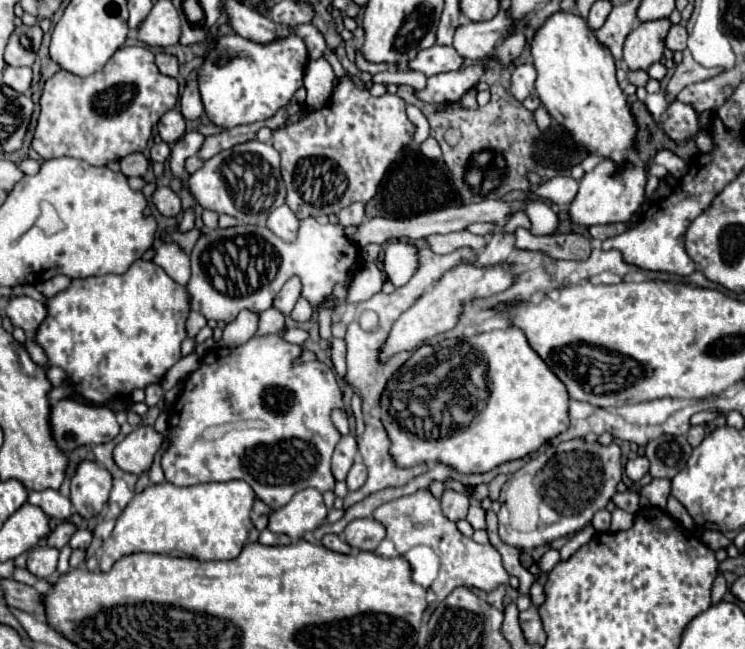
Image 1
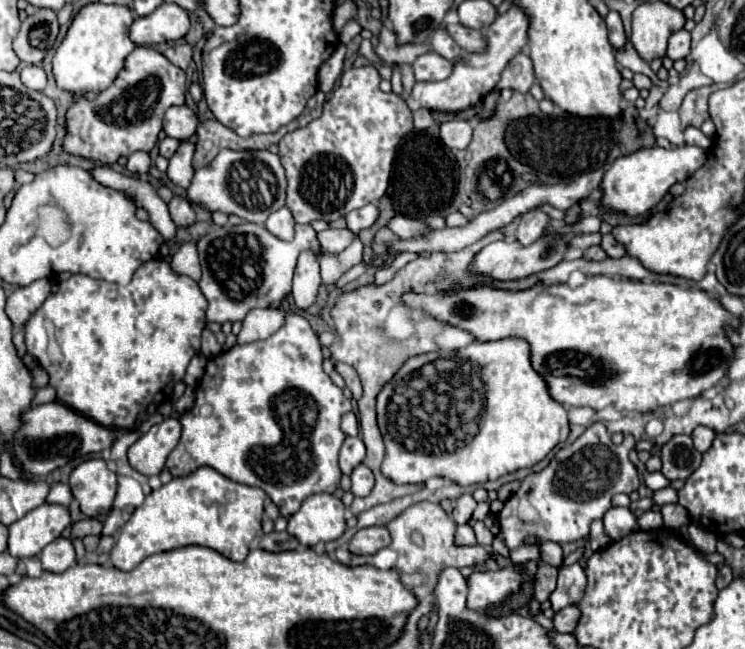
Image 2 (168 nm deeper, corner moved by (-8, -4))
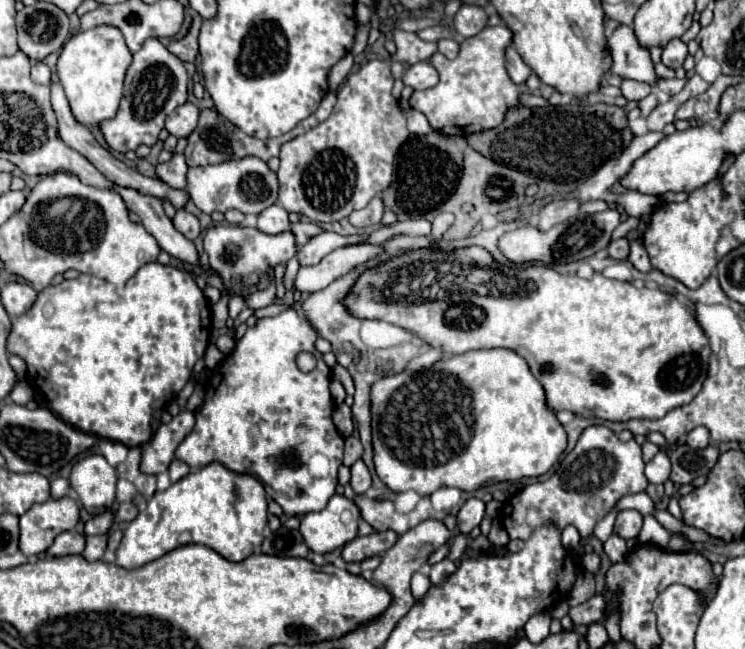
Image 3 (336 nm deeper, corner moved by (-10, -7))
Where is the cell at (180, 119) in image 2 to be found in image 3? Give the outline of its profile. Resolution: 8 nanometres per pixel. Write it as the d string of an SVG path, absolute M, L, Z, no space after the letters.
M190 102L178 106L166 118L166 130L176 138L188 138L196 128L196 124L198 124L198 108Z

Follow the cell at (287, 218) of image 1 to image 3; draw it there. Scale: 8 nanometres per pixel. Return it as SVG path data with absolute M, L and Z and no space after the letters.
M280 204L266 208L266 212L262 212L262 216L258 216L258 230L266 232L266 234L280 234L280 232L290 230L288 212Z

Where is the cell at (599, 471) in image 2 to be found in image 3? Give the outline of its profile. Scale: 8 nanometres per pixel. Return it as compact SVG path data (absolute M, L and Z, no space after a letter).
M596 424L588 426L580 434L574 450L564 456L556 472L546 482L526 486L504 502L500 520L512 540L528 540L542 524L554 524L560 530L572 524L578 528L582 538L588 538L594 524L602 520L622 496L644 492L646 486L648 480L644 476L640 444L636 440L620 442L610 428Z

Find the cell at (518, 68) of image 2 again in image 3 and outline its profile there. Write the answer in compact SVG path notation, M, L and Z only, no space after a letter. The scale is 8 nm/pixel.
M508 46L508 50L506 50L506 70L514 84L524 84L532 72L530 66L524 64L522 56L518 54L518 50L514 46Z

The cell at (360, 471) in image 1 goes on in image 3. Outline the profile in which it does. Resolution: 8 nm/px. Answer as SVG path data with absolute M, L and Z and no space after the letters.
M358 460L358 462L352 466L352 480L350 480L350 486L354 488L356 494L366 494L368 488L372 486L370 472L368 472L366 464L362 464L362 460Z

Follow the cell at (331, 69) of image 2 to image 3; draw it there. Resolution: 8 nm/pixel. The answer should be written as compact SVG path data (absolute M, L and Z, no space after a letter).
M346 54L338 64L334 64L334 68L328 74L328 90L330 92L336 92L336 88L348 76L348 72L350 72L352 66L354 66L354 56L352 54Z

